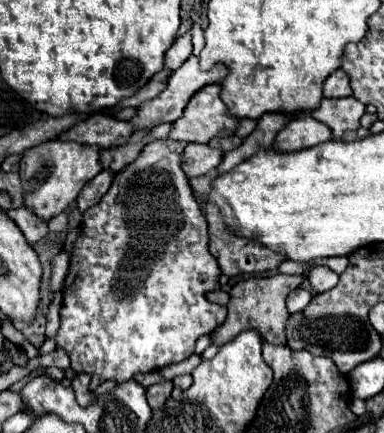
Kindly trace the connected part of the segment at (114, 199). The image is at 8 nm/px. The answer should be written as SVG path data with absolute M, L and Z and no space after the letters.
M154 140L150 144L146 144L140 152L140 156L128 164L122 172L118 172L112 180L110 190L104 194L104 198L100 200L98 206L88 208L82 216L82 228L80 228L80 236L74 242L74 248L70 252L70 270L68 276L64 280L64 288L62 288L62 308L60 308L60 328L58 334L54 338L56 346L66 350L66 354L70 356L70 368L80 374L90 374L92 382L90 382L90 390L96 390L102 382L106 380L114 380L114 382L126 382L130 378L134 378L134 374L138 372L152 372L152 370L160 370L164 366L170 366L174 362L182 362L188 356L192 356L196 340L204 334L214 332L224 320L226 320L226 306L218 306L212 304L206 294L220 290L220 268L218 262L214 260L214 256L208 252L208 224L206 218L194 198L194 192L188 184L186 174L180 168L180 156L186 144L182 142L174 142L174 140Z

